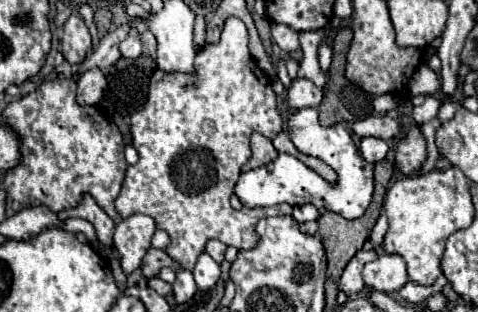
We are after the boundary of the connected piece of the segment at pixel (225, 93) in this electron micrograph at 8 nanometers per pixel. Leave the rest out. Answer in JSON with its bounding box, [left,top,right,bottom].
[115,18,293,270]

